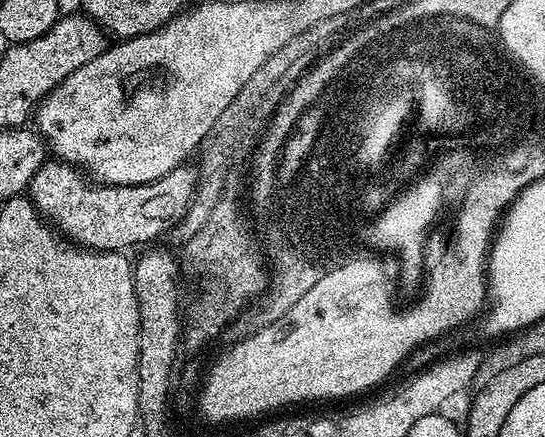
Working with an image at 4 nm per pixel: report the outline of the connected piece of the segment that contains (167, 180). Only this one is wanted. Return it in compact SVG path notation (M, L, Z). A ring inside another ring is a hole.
M48 161L43 163L41 169L39 169L35 176L31 178L29 184L29 198L39 210L40 215L42 215L44 219L54 224L60 236L66 237L68 240L70 240L70 242L78 245L80 248L90 249L92 251L118 251L123 253L128 250L126 247L135 247L138 245L138 243L148 242L147 244L150 244L152 241L155 241L150 241L150 239L155 239L159 234L162 233L162 231L169 230L175 222L178 224L180 220L186 216L187 211L191 207L191 202L195 197L196 182L196 168L194 166L191 167L191 165L184 165L181 167L174 167L172 171L169 172L169 174L167 174L165 177L161 177L152 183L142 183L141 185L113 185L112 187L108 187L106 185L96 185L90 178L88 178L86 174L84 174L84 172L80 171L78 167L73 167L69 163L62 161Z

